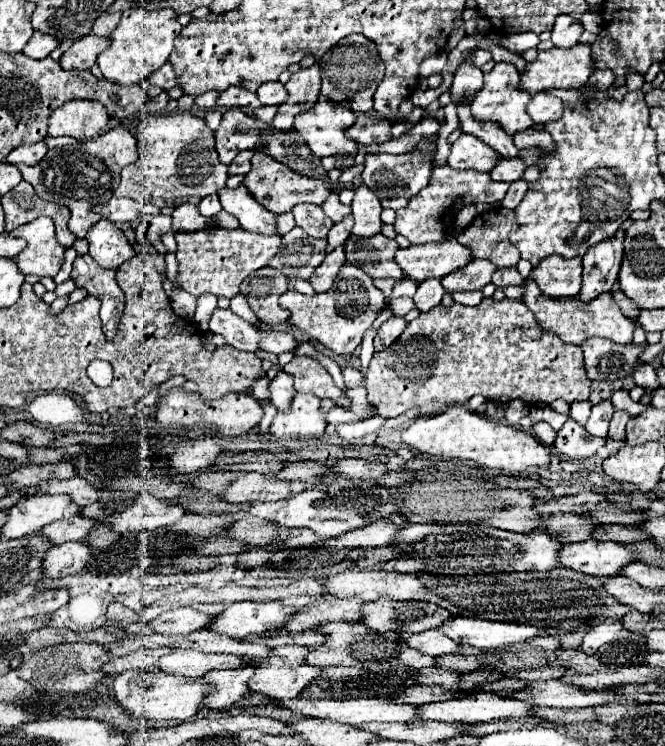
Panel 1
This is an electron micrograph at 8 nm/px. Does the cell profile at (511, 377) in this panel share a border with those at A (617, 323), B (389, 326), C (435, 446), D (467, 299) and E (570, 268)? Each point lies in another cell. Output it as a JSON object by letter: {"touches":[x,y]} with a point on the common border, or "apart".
{"A":{"touches":[546,331]},"B":{"touches":[393,340]},"C":{"touches":[443,410]},"D":{"touches":[469,305]},"E":"apart"}

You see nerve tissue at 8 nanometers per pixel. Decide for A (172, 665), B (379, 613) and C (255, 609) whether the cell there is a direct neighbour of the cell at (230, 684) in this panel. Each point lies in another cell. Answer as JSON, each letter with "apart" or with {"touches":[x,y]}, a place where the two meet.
{"A":{"touches":[222,669]},"B":"apart","C":"apart"}

